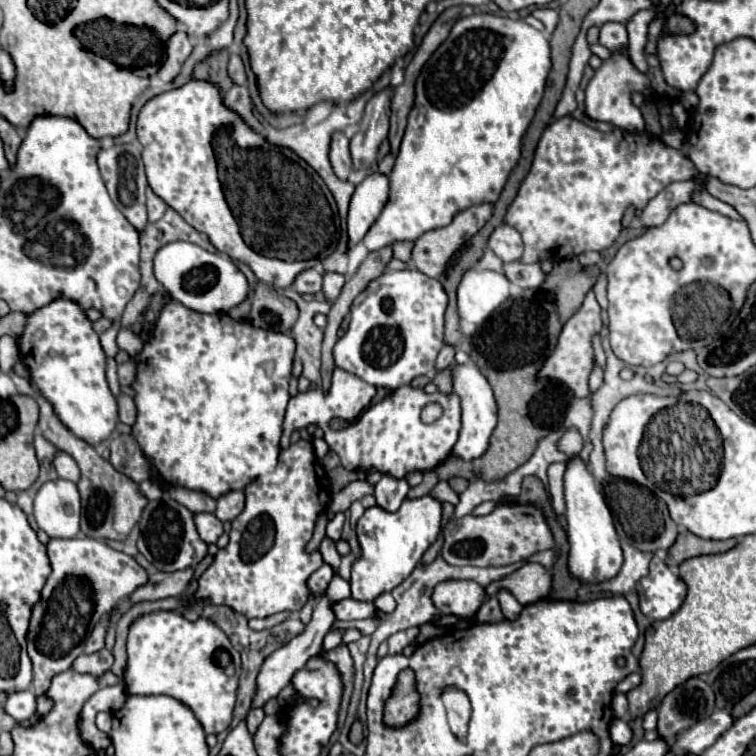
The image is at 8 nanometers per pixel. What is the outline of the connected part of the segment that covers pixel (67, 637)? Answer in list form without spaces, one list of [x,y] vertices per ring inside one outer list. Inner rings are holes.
[[[53,538],[47,544],[47,554],[53,572],[47,578],[39,604],[33,608],[33,618],[27,634],[27,650],[33,662],[33,692],[45,694],[55,674],[71,668],[73,660],[83,654],[85,640],[93,626],[121,600],[131,596],[139,586],[147,584],[149,574],[133,556],[113,550],[103,540],[83,538]]]

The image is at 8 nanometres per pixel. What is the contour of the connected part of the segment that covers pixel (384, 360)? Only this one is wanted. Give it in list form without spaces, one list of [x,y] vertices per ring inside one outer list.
[[[415,268],[383,272],[355,298],[349,328],[333,350],[335,366],[389,390],[409,384],[415,376],[433,370],[437,352],[443,348],[445,308],[447,296],[439,280]]]

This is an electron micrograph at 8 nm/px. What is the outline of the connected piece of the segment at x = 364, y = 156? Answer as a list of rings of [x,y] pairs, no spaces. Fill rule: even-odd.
[[[383,88],[377,92],[365,108],[365,116],[359,124],[359,132],[351,138],[351,158],[353,168],[369,168],[375,160],[379,144],[387,138],[389,130],[389,114],[391,114],[391,96],[393,88]]]

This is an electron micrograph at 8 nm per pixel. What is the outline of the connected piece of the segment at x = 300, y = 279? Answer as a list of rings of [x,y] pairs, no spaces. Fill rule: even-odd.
[[[307,268],[295,278],[291,288],[299,294],[319,294],[321,292],[321,274],[315,268]]]

